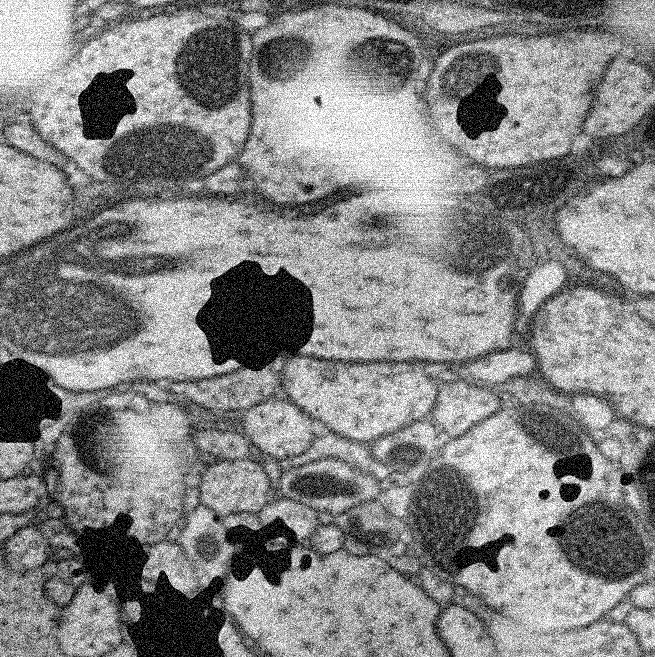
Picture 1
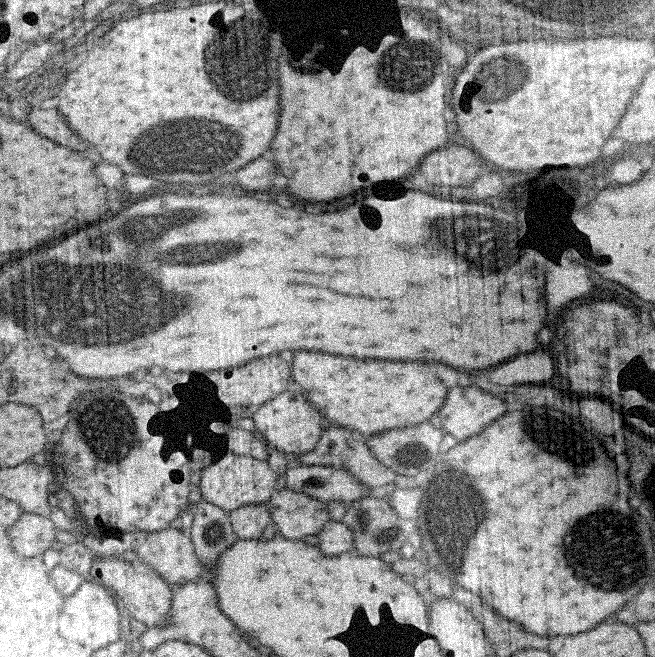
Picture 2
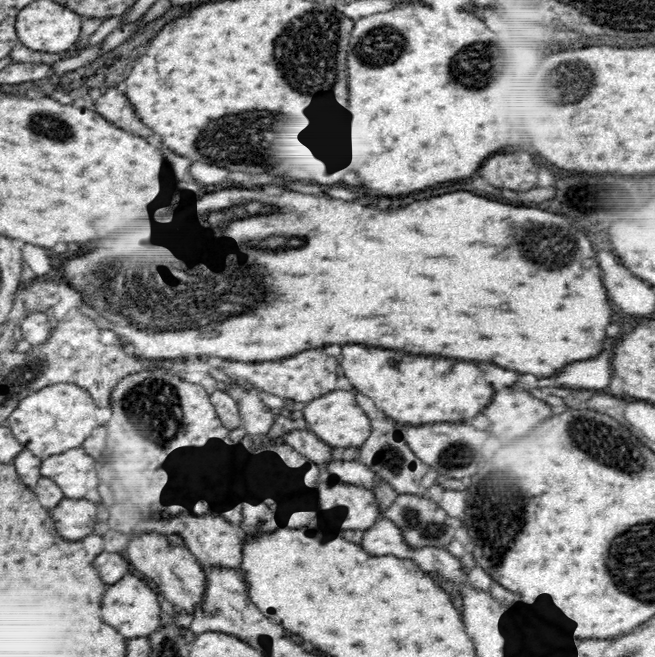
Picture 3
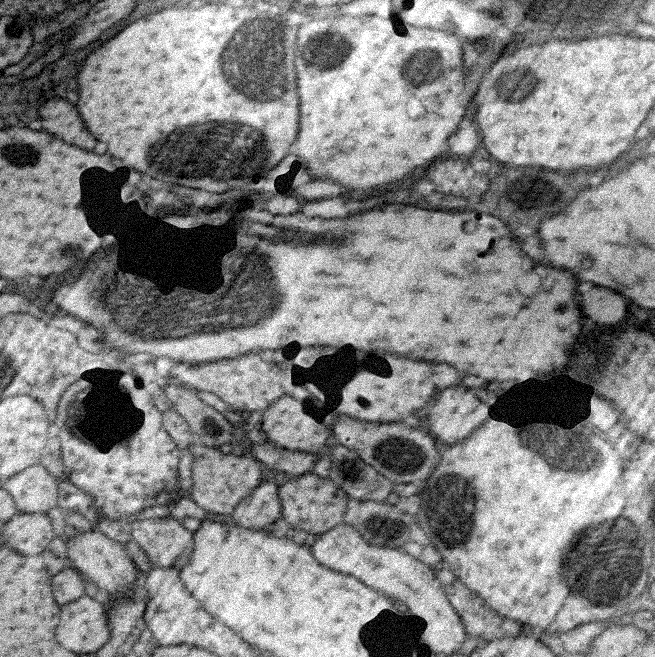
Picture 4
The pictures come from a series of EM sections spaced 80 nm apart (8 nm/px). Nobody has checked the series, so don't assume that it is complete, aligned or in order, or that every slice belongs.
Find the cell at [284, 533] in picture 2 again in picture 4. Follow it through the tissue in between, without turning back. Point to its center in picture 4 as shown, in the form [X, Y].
[316, 505]

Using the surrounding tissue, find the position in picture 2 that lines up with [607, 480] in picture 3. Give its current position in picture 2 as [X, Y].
[558, 472]

